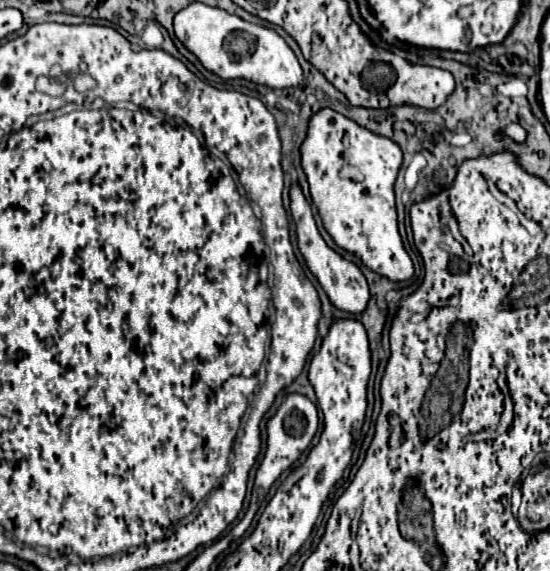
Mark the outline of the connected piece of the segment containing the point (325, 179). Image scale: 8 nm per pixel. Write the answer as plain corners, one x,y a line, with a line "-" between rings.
323,107
311,115
299,151
313,205
333,241
359,255
371,271
391,281
409,279
413,275
413,263
401,243
393,193
393,183
403,159
401,147
345,115

